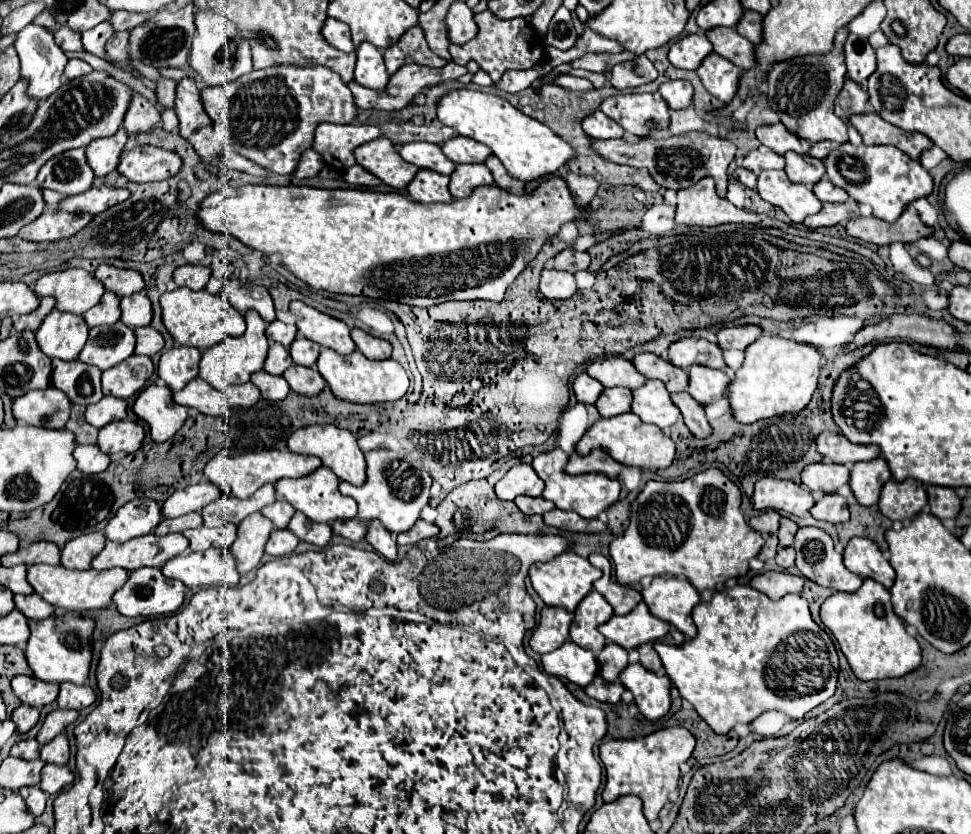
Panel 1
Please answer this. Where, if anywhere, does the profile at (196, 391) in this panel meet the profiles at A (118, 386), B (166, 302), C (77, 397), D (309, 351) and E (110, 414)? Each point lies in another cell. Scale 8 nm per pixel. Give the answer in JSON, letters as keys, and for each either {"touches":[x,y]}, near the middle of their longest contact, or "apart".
{"A":"apart","B":"apart","C":"apart","D":"apart","E":"apart"}

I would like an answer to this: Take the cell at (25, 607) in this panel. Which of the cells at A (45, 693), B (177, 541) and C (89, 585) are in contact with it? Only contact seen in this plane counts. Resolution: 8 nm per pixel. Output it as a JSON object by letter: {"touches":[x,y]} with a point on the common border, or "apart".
{"A":"apart","B":"apart","C":{"touches":[44,599]}}

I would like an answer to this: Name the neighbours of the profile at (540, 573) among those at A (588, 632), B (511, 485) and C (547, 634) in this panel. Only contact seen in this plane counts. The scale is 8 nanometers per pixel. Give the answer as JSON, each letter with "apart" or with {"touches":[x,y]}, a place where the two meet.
{"A":{"touches":[581,600]},"B":"apart","C":{"touches":[560,607]}}

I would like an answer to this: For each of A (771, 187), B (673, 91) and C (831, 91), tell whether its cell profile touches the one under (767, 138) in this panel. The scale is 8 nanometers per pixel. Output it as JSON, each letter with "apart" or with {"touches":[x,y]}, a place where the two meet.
{"A":"apart","B":"apart","C":{"touches":[794,133]}}

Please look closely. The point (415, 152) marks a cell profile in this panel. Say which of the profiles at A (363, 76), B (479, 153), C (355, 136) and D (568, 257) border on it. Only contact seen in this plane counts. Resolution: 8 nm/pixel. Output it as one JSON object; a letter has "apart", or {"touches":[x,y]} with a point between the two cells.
{"A":"apart","B":{"touches":[446,155]},"C":"apart","D":"apart"}

